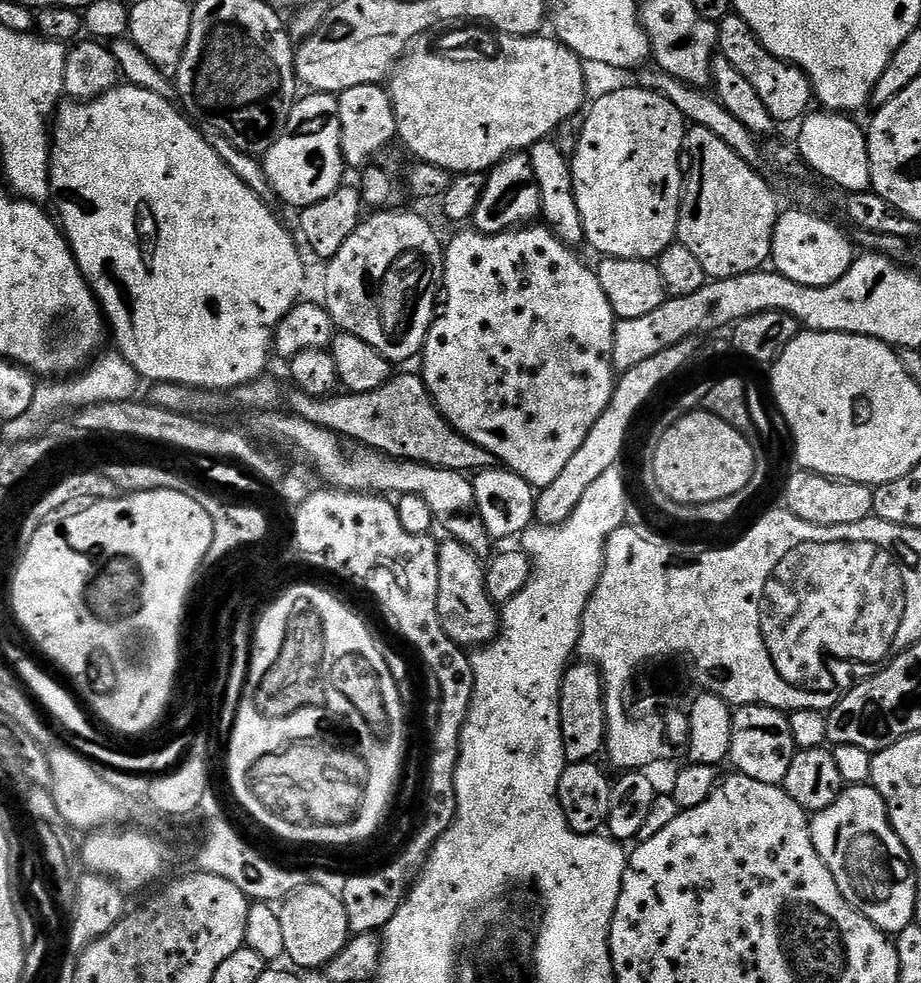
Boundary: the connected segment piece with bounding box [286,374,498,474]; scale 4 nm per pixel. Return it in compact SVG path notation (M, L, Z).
M396 374L391 380L378 386L378 390L340 395L311 396L292 390L286 408L289 413L306 422L314 422L314 426L322 426L345 441L372 448L375 452L393 456L396 460L412 460L416 464L449 468L465 474L497 467L495 456L491 456L482 446L470 442L461 432L456 431L436 409L428 387L419 375Z

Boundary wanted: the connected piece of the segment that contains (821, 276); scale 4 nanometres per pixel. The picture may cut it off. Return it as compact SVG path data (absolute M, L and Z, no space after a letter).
M799 207L781 211L776 217L774 226L774 238L772 239L772 259L775 271L780 272L790 282L798 282L802 286L830 286L850 270L854 259L852 244L848 241L848 236L832 220L827 220L824 216L815 216L812 210L801 210Z

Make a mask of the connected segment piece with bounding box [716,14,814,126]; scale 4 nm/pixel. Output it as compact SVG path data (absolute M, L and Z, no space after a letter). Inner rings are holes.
M735 14L723 16L718 21L716 29L718 30L716 46L719 55L724 56L726 62L730 62L730 66L734 66L734 70L738 70L738 74L743 74L750 81L751 88L758 93L758 98L766 105L766 114L770 114L770 118L774 118L777 125L784 126L784 124L792 123L795 125L808 115L814 104L812 83L808 75L797 64L788 64L774 54L770 54L770 50L766 50L766 46L762 46L762 42L758 42L758 38L752 33L750 26L740 16Z

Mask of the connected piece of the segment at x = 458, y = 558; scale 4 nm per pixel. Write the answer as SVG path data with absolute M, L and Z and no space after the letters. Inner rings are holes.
M451 538L439 541L438 550L438 618L442 618L442 630L461 648L475 650L483 645L489 644L496 638L500 630L500 612L497 605L489 600L484 586L485 565L481 557L475 556L472 551L462 542Z

